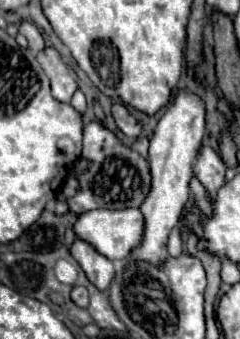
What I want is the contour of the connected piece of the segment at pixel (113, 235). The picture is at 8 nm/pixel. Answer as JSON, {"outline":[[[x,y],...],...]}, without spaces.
{"outline":[[[127,208],[127,210],[89,210],[79,216],[75,222],[75,234],[77,238],[89,242],[97,252],[107,256],[109,260],[125,260],[135,246],[143,240],[143,214],[139,208]]]}

